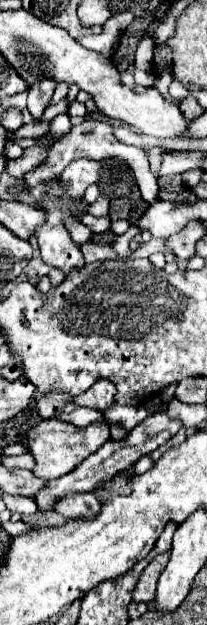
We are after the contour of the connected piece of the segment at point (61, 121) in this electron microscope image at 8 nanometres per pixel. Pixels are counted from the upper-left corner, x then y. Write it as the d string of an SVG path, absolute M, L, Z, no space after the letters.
M57 115L55 119L51 119L51 131L47 135L53 135L53 139L61 137L61 133L67 133L71 129L71 121L69 115Z

